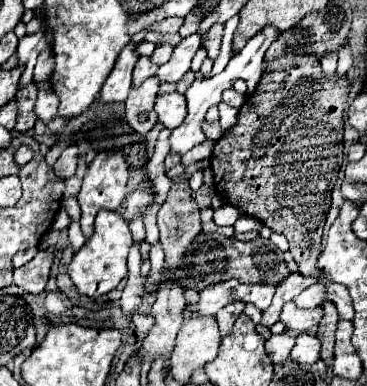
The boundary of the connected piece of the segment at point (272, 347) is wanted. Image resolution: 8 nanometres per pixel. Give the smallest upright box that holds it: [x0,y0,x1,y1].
[265,333,295,365]

